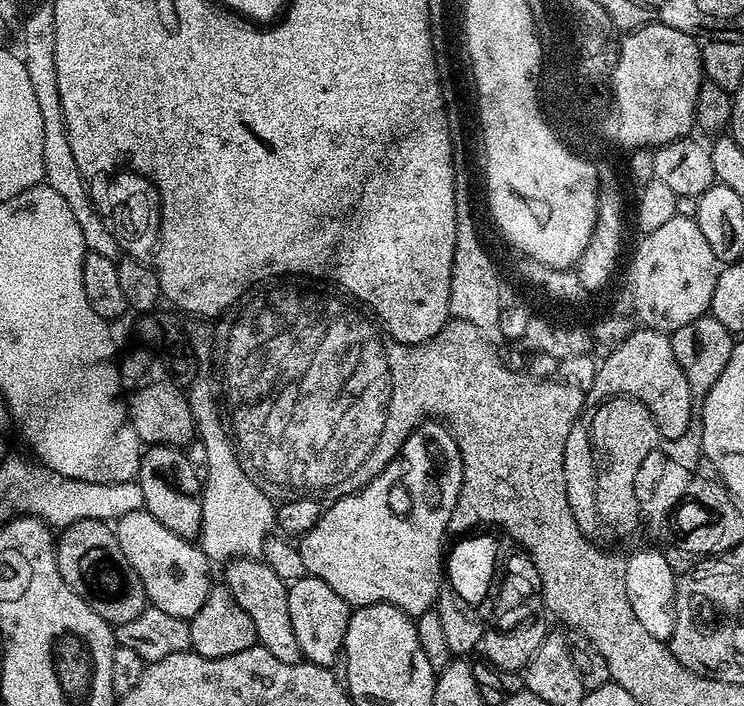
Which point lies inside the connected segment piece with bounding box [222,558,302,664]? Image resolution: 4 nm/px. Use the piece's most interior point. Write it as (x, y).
(256, 588)

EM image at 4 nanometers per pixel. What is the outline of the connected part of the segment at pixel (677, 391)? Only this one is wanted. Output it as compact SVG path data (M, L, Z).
M643 326L637 327L636 331L630 334L630 338L626 338L626 342L622 342L622 346L618 346L618 350L607 353L599 361L594 382L586 389L586 400L599 407L605 400L615 396L628 396L640 400L656 420L657 430L665 441L682 438L682 434L686 434L693 427L692 403L694 403L694 397L686 382L686 374L672 349L672 341L665 333L656 332L652 328Z

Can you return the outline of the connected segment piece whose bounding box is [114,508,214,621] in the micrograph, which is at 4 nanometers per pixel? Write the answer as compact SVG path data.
M143 508L115 521L114 531L118 546L122 546L122 554L126 554L126 562L130 562L134 574L142 578L149 605L166 614L174 614L174 618L192 620L194 614L202 610L202 602L206 602L206 594L214 586L212 572L208 569L208 553L200 549L199 543L183 540L174 534L174 530L166 530L158 518Z

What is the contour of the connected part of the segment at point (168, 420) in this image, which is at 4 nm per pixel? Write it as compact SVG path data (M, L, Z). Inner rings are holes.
M148 350L140 351L144 352L132 352L125 360L123 357L119 361L120 386L128 406L128 421L132 423L138 438L145 445L169 444L172 448L183 449L185 446L191 445L196 436L196 423L190 414L190 406L188 405L185 389L176 383L167 363L159 355L153 354Z

